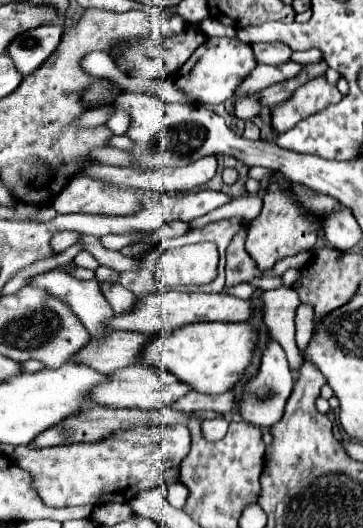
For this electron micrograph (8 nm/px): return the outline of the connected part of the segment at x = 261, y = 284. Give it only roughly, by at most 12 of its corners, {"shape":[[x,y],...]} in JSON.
{"shape":[[264,274],[262,278],[250,280],[250,284],[262,290],[282,286],[282,278]]}

